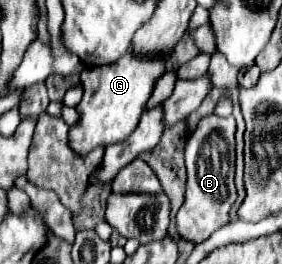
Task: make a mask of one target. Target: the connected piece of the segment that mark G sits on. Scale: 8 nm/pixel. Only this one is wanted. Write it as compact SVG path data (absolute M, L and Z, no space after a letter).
M126 53L112 65L84 67L80 83L84 97L76 105L80 121L68 131L68 145L78 155L88 155L96 147L108 147L126 139L138 125L144 111L144 103L150 97L154 81L164 73L164 59L138 59Z

